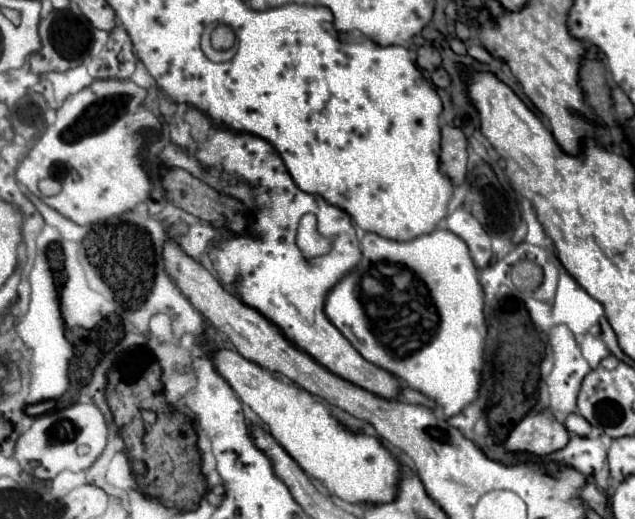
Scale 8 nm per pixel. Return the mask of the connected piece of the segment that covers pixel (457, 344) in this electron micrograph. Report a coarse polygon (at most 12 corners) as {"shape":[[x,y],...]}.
{"shape":[[435,229],[365,233],[327,319],[445,417],[479,399],[485,295]]}

